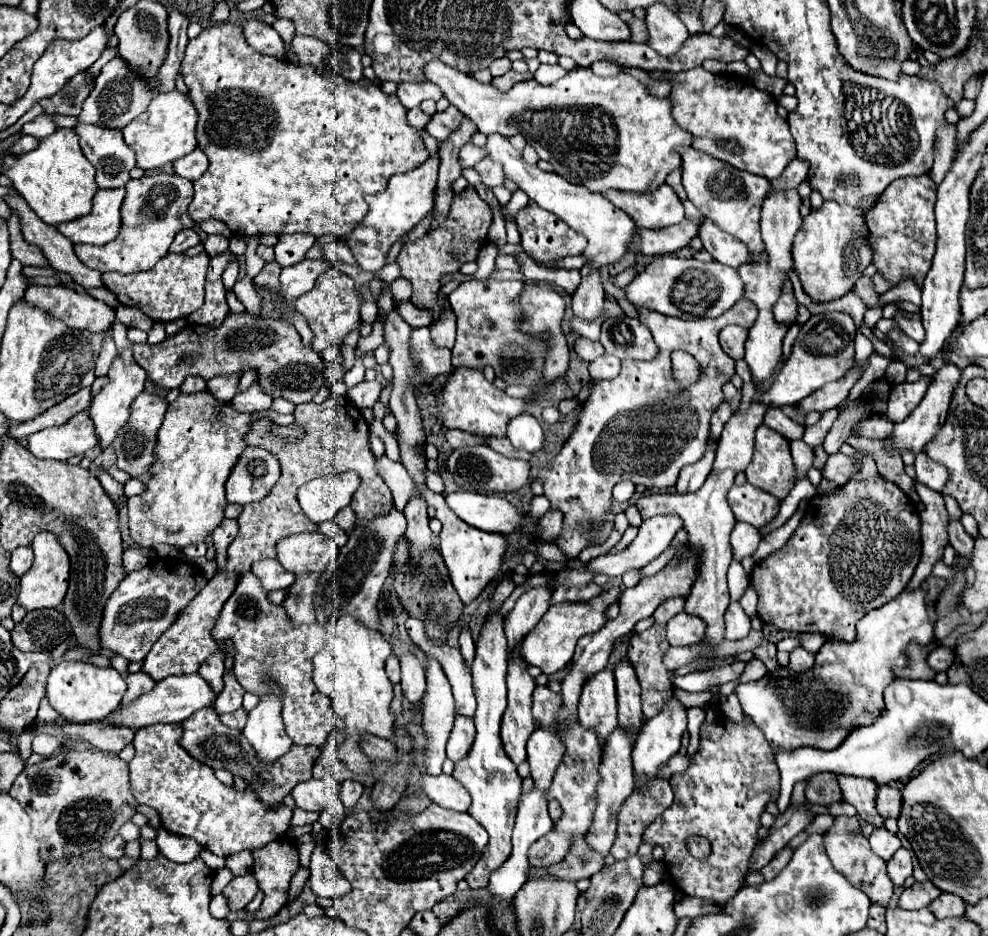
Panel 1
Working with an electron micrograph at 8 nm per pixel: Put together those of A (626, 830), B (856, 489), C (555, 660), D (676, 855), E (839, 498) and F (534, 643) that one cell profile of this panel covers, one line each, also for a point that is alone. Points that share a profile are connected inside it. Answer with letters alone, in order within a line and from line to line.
A
B E
C F
D

